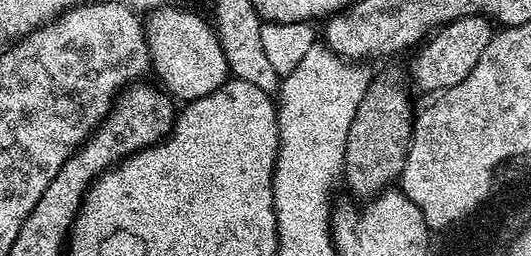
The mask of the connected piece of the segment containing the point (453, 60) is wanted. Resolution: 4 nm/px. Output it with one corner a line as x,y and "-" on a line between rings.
462,16
450,24
443,25
420,49
420,54
412,66
412,76
422,90
446,91
458,85
471,73
480,55
490,45
494,32
485,16

